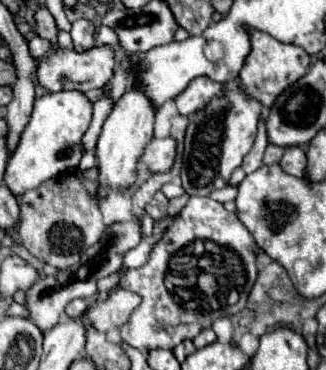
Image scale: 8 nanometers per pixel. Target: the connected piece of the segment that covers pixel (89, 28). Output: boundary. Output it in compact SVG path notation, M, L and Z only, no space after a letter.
M75 20L71 28L75 50L89 50L95 40L95 24L91 20Z

